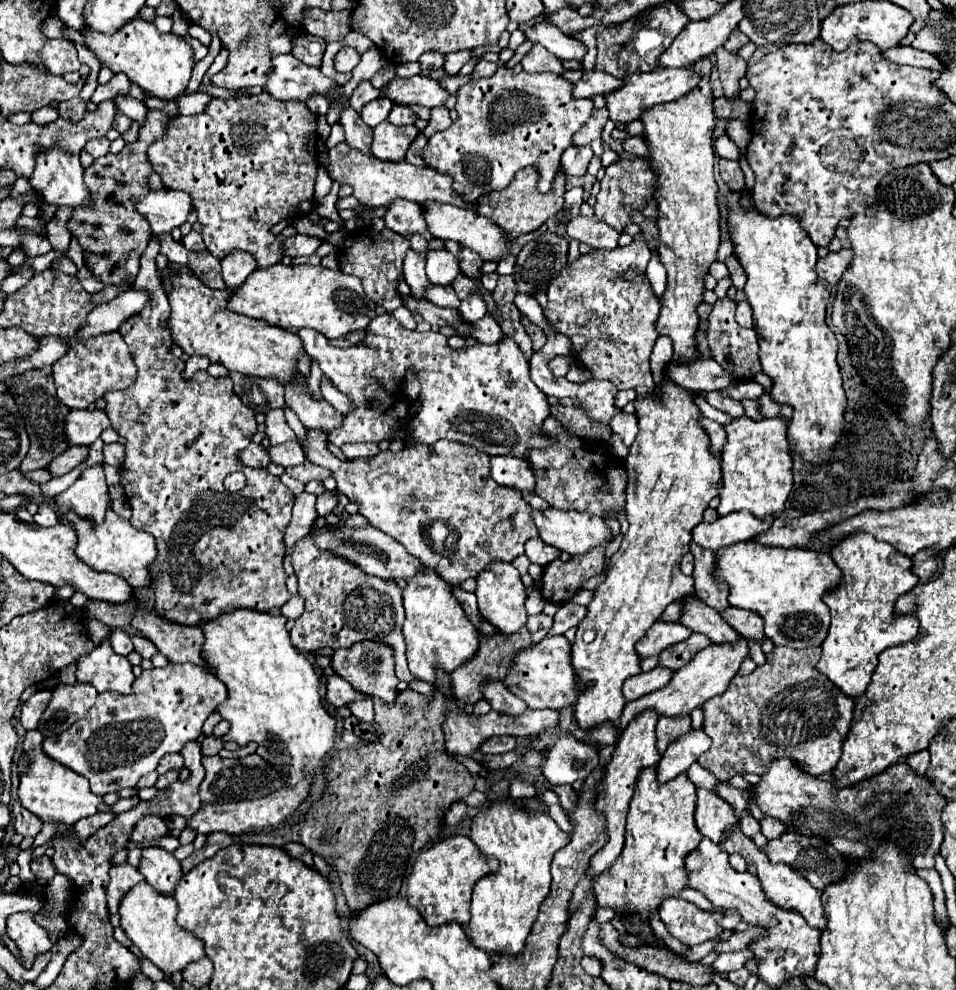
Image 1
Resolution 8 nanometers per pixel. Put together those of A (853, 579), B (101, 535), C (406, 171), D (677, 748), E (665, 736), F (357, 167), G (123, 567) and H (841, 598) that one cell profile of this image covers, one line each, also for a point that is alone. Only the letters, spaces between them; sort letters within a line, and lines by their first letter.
A H
B G
C F
D
E

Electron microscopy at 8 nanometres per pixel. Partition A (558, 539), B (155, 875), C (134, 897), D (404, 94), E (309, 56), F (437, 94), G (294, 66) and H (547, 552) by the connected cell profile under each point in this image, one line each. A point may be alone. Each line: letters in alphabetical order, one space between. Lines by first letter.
A
B
C
D F
E
G
H

